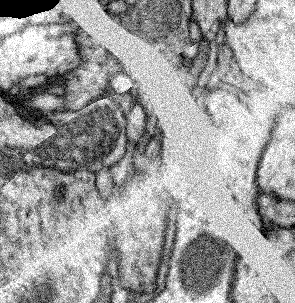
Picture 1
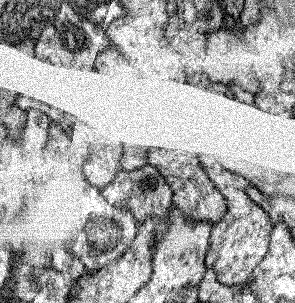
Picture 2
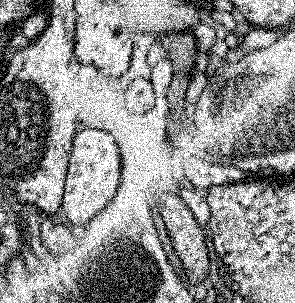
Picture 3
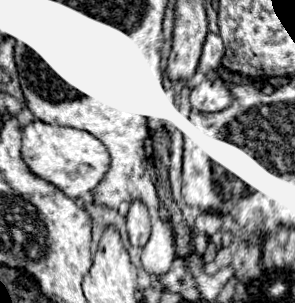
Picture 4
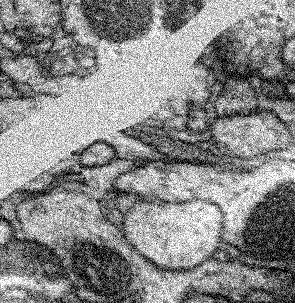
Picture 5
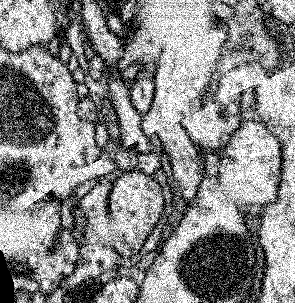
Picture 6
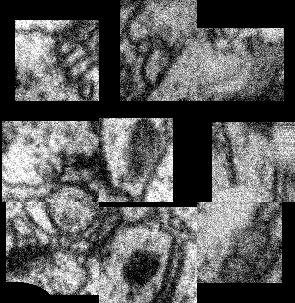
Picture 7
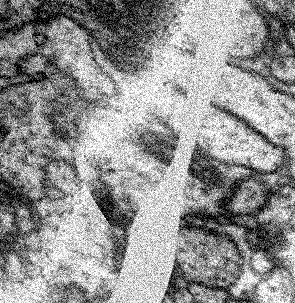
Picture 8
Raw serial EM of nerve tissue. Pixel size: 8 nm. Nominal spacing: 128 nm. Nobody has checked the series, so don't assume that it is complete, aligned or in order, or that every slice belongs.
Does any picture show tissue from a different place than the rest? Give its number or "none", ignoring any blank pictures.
2

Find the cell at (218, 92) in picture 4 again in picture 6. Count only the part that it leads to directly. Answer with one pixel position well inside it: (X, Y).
(128, 160)

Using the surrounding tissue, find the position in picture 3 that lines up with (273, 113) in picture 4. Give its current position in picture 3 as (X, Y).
(254, 142)

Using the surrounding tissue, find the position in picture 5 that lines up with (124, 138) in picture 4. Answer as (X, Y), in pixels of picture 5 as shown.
(192, 174)

